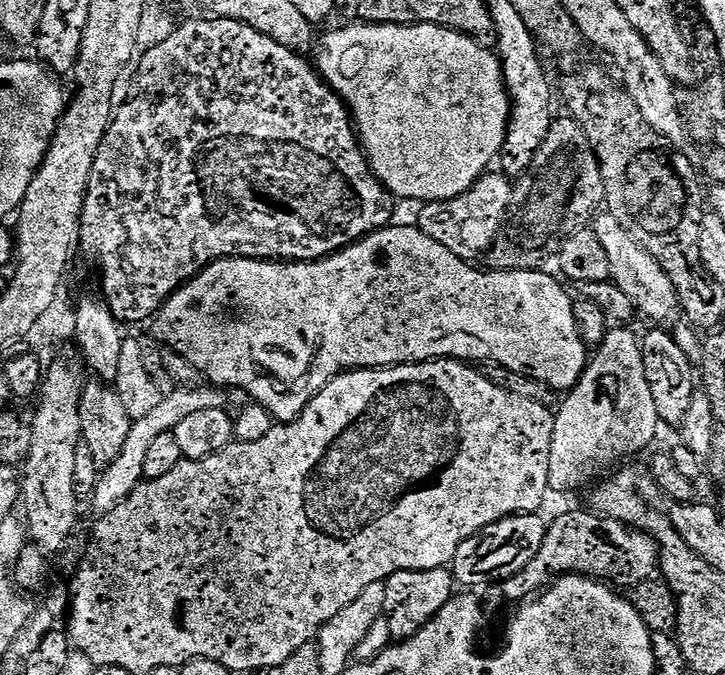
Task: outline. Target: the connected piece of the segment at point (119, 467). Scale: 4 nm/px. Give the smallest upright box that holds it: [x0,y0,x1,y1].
[96,386,229,510]

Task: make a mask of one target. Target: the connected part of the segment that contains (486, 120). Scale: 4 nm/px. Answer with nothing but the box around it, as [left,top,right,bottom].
[322,22,510,202]

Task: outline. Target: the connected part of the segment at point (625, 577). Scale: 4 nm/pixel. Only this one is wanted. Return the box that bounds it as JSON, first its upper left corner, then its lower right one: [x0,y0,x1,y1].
[540,510,660,590]

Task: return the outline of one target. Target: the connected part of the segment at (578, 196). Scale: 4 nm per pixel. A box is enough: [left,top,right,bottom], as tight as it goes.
[486,114,604,272]

